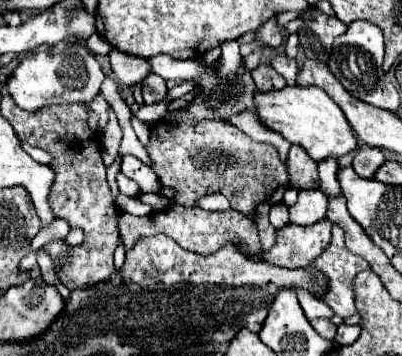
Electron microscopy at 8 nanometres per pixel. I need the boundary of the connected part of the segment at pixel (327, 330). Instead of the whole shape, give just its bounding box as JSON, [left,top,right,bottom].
[310,318,336,340]

